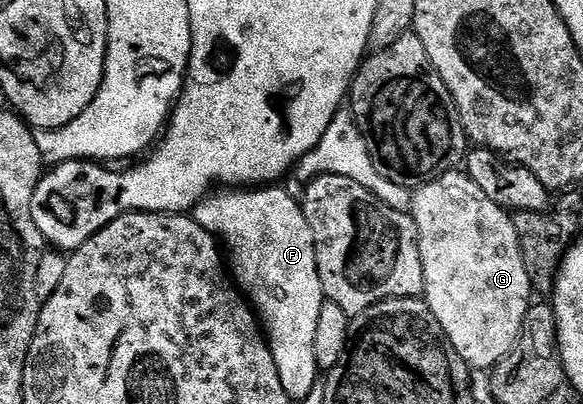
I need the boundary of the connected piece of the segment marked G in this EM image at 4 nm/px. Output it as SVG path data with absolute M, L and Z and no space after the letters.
M450 172L444 178L436 178L435 181L427 182L425 185L418 186L412 191L411 217L417 224L417 247L421 253L423 276L425 277L423 300L431 308L435 320L439 320L447 340L455 348L455 352L459 352L461 359L474 371L492 371L498 362L502 362L513 351L515 344L520 340L521 329L531 305L529 297L534 297L535 294L533 282L530 280L527 272L527 264L521 251L521 245L518 242L515 224L510 211L505 210L499 204L495 204L495 200L491 200L491 196L487 196L487 192L483 192L483 188L479 188L479 184L475 184L469 179L468 174L464 172Z

